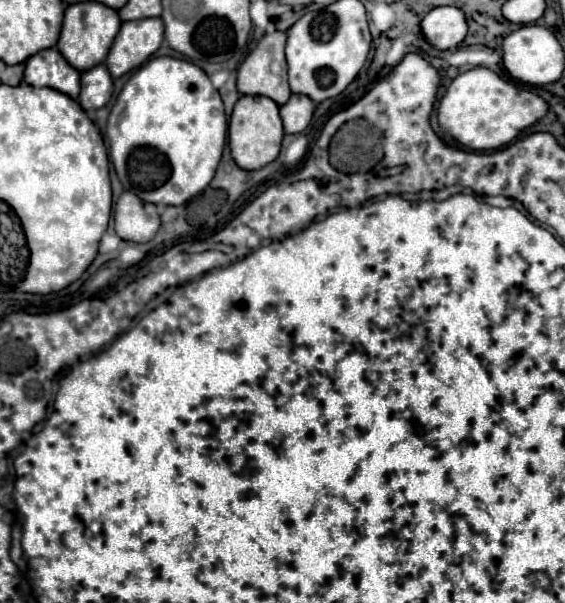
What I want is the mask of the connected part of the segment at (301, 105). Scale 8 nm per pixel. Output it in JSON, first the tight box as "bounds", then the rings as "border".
{"bounds":[281,93,315,133],"border":[[[293,93],[285,105],[281,105],[281,119],[285,133],[301,133],[315,111],[315,103],[307,95]]]}

